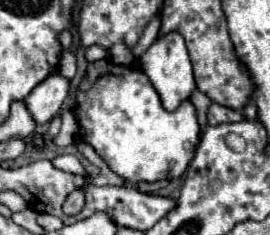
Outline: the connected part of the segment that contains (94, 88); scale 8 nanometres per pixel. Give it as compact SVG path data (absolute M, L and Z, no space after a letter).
M111 60L89 62L75 102L79 138L93 146L107 166L129 184L181 176L195 156L201 138L195 106L185 100L175 112L167 112L145 72L135 66L119 66Z

